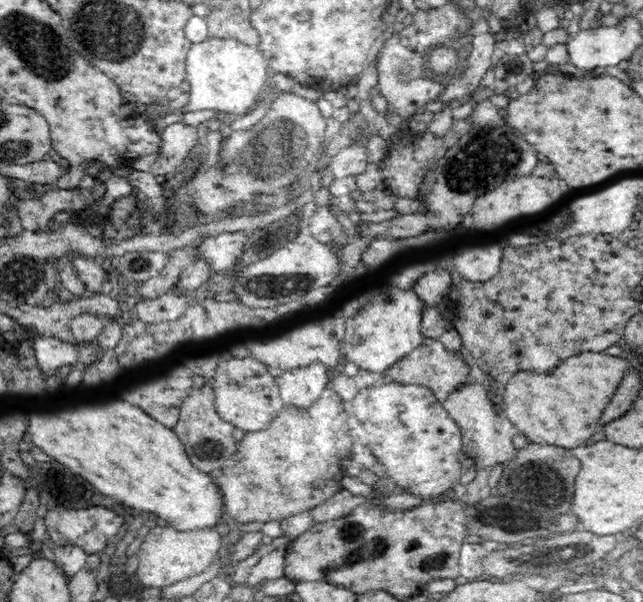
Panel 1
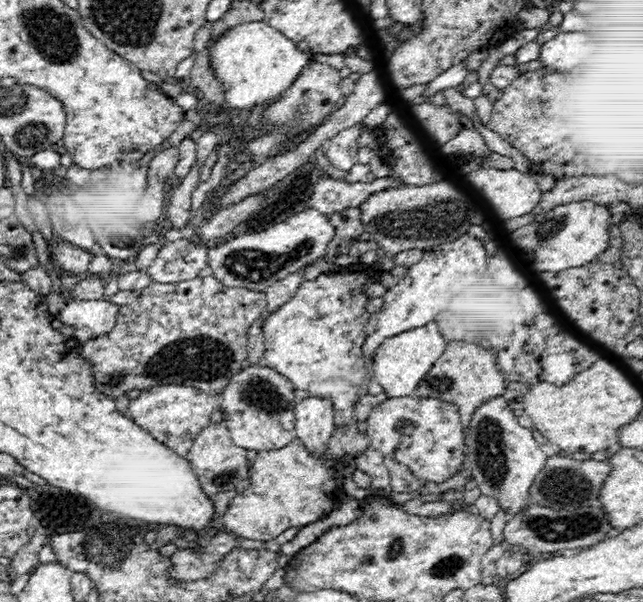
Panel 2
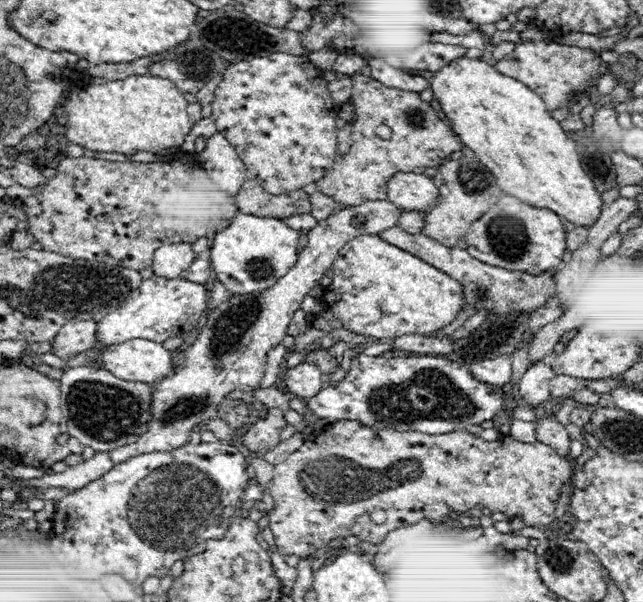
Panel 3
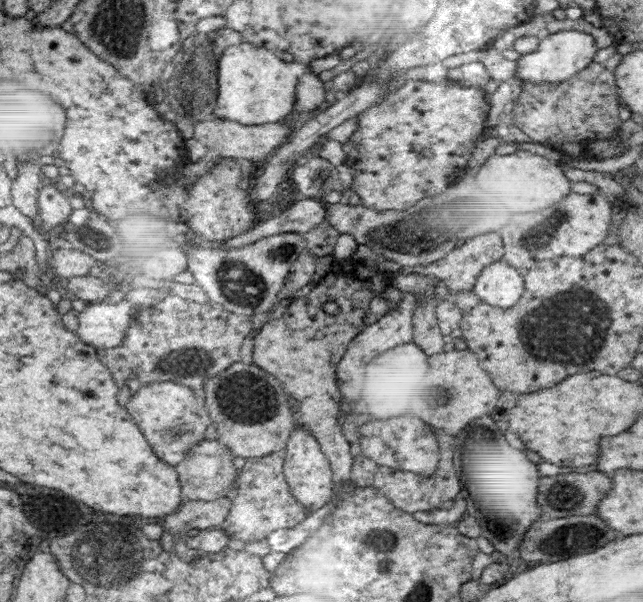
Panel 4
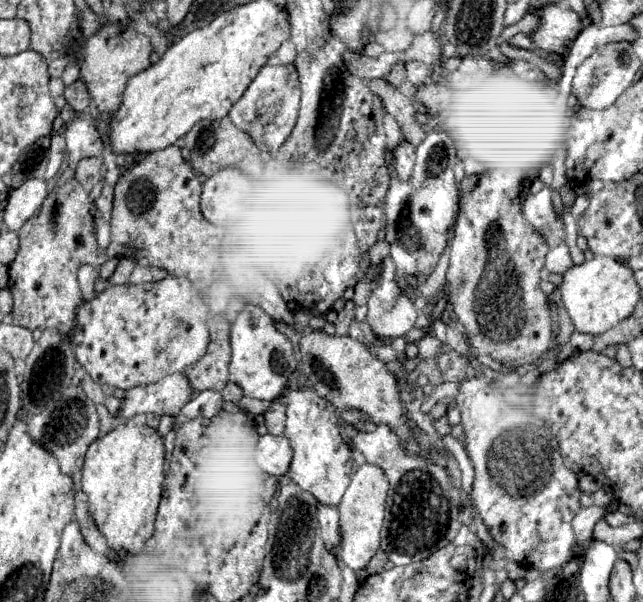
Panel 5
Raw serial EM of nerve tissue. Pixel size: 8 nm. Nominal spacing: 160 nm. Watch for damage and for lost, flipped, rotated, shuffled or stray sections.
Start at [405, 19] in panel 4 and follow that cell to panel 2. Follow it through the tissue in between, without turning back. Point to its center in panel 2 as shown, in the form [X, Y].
[405, 4]

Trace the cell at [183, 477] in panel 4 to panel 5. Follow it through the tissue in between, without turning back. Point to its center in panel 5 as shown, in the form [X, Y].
[212, 146]

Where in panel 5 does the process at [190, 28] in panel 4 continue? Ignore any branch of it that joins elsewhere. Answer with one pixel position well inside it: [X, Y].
[639, 223]

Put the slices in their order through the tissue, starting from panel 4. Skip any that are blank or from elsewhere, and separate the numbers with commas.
4, 2, 1, 5, 3

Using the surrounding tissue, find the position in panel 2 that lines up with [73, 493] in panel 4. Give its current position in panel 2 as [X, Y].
[77, 490]

